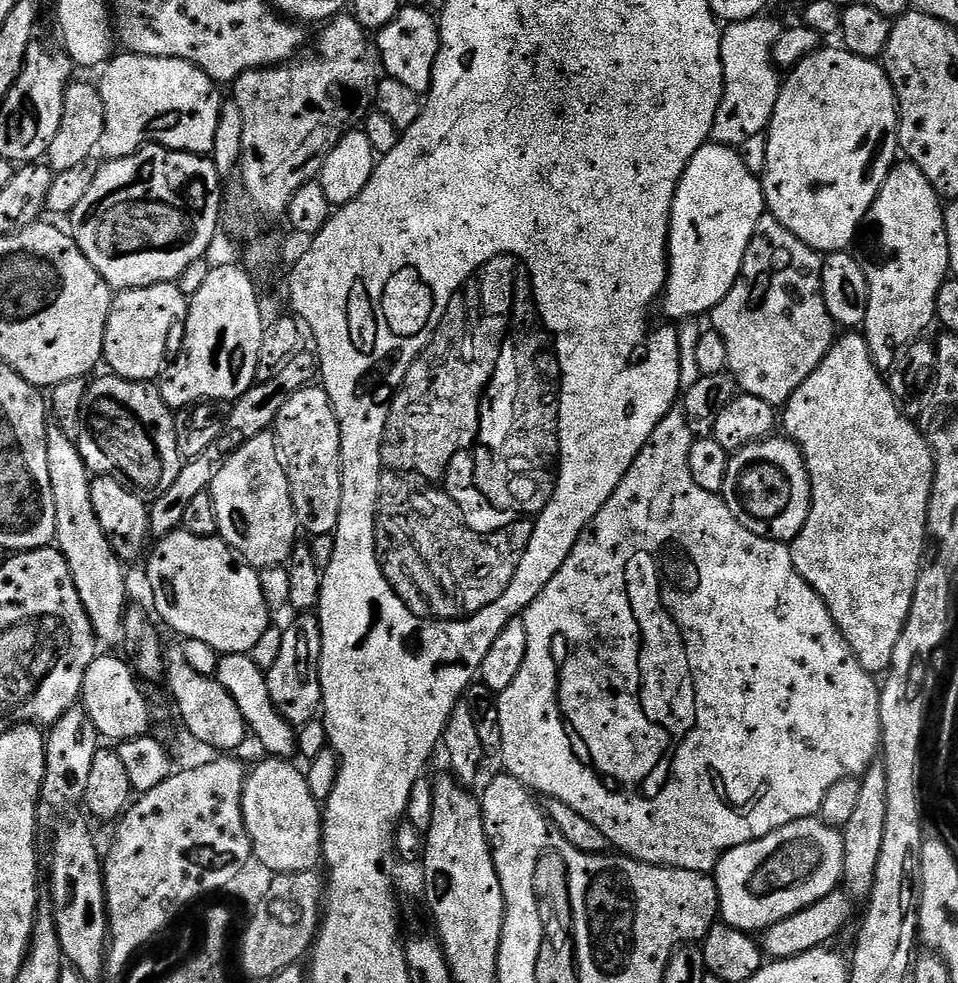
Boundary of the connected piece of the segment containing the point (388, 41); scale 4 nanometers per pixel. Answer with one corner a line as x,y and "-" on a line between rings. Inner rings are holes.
401,7
400,13
374,36
374,48
380,51
387,79
402,82
402,86
410,86
410,90
421,94
432,87
432,71
440,49
437,17
425,8

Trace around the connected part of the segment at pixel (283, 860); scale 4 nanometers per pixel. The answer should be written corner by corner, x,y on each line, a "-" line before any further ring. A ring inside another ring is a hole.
264,758
253,772
251,769
244,778
240,809
244,812
244,825
252,839
252,855
269,868
269,873
310,872
321,863
322,808
312,797
312,786
305,773
303,776
292,762
284,758

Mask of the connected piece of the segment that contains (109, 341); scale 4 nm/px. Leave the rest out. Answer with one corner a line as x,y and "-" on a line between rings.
176,282
117,291
104,331
103,363
109,364
112,367
109,369
123,380
155,381
169,359
168,339
172,336
176,315
187,313
188,301
189,297
182,294

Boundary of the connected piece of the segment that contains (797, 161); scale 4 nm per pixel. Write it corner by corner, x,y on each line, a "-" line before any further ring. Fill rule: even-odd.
824,46
821,47
819,52
811,52
806,59
798,62
795,68
783,77
778,102
774,106
772,120
768,123
766,166
762,173
764,202
767,211
774,218
778,218
778,222
782,222
782,226
786,226
786,230
790,230
790,234
802,238
802,242
806,242
806,246
810,246
815,252
827,254
851,249
853,247
851,245
852,239
855,238
860,223
865,223
882,182
888,176
888,171
891,170
893,164
897,163
899,127
900,113
896,107
896,92
892,88
891,82
888,81
888,76
884,73
883,67
876,60
867,60
840,46
837,46
837,48

